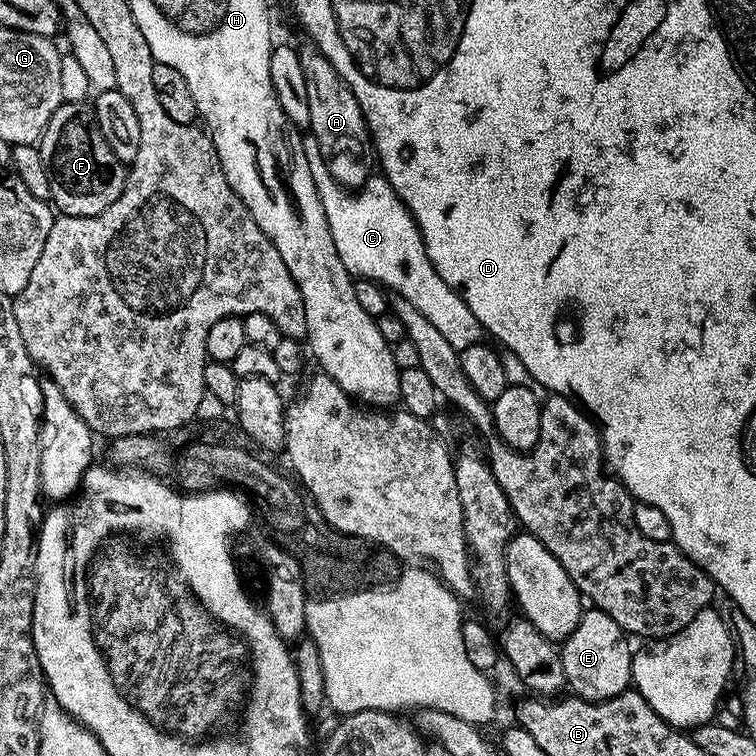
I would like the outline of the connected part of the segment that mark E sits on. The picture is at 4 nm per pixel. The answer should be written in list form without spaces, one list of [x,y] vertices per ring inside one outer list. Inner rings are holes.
[[[595,606],[589,607],[589,609],[589,612],[587,609],[581,615],[578,626],[574,626],[572,633],[562,642],[560,648],[562,670],[566,670],[567,687],[575,695],[581,696],[584,700],[609,700],[618,694],[629,691],[632,684],[632,653],[634,648],[633,645],[628,645],[629,633],[623,632],[618,626],[618,622],[614,622],[614,618],[610,618],[610,614],[601,612]]]

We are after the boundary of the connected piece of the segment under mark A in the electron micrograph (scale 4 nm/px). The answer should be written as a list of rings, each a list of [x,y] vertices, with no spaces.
[[[304,42],[304,45],[299,45],[298,51],[306,81],[306,102],[310,106],[308,128],[318,142],[318,150],[322,150],[326,170],[330,170],[332,177],[343,188],[361,188],[374,172],[374,145],[368,132],[368,123],[362,114],[362,106],[358,106],[358,98],[354,98],[342,74],[330,66],[326,54],[322,54],[317,44]]]

